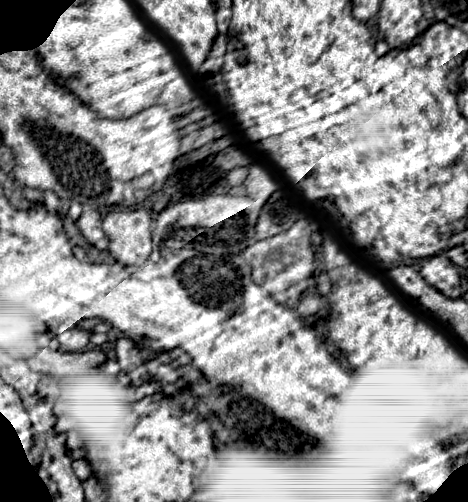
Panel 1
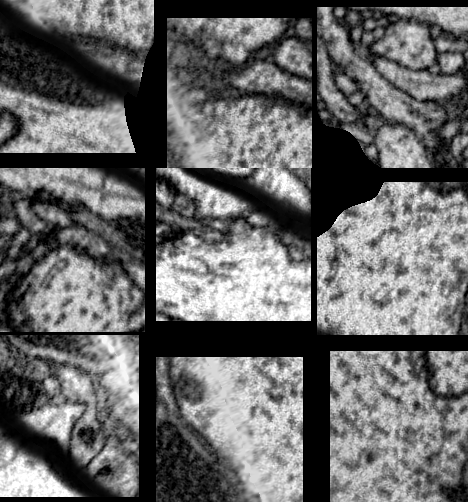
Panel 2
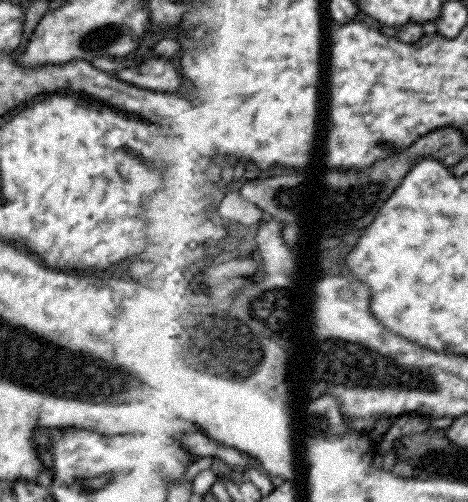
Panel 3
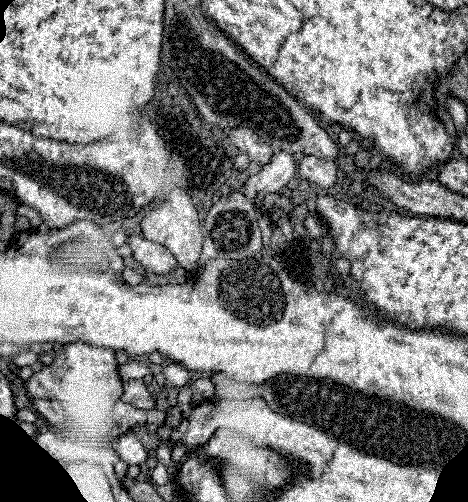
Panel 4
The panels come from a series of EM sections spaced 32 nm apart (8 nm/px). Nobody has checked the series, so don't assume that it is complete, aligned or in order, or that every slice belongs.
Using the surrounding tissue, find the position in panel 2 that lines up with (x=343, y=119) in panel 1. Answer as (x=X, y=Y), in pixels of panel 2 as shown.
(x=339, y=411)

